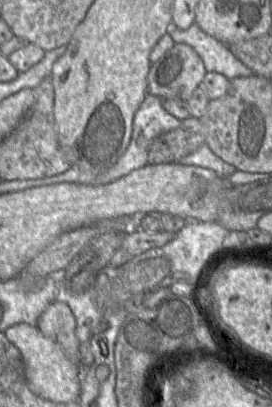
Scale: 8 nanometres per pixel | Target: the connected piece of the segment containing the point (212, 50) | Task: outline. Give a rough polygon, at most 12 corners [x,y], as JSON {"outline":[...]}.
{"outline":[[195,23],[170,27],[174,43],[191,46],[207,72],[228,80],[253,75],[226,44]]}

